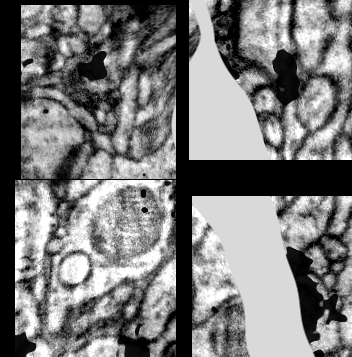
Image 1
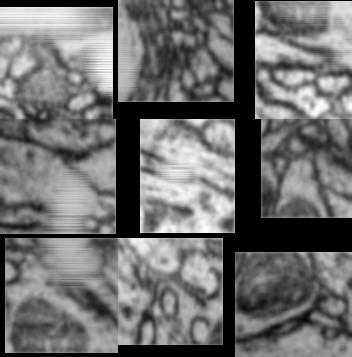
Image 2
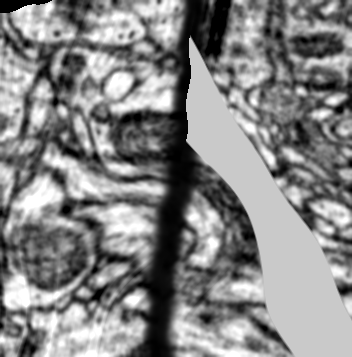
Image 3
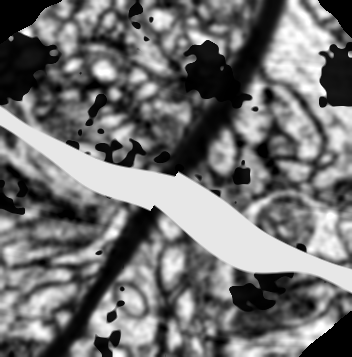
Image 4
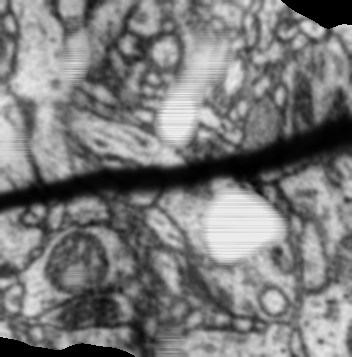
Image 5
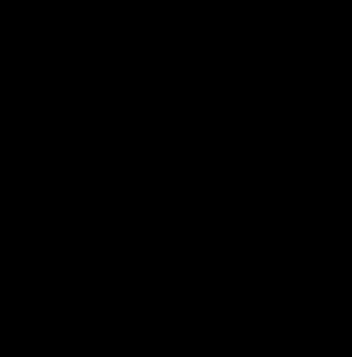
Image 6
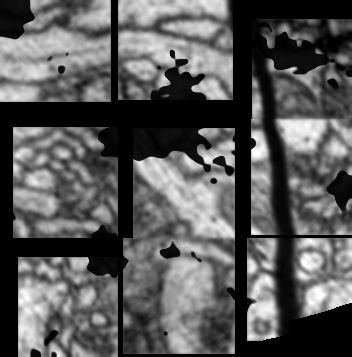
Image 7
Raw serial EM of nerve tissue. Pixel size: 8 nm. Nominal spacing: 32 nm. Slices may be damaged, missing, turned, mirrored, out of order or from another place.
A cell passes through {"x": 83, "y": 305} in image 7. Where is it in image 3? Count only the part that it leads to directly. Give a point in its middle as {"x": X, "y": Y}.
{"x": 322, "y": 113}

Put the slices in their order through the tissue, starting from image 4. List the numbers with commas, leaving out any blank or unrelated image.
4, 5, 7, 2, 3, 1

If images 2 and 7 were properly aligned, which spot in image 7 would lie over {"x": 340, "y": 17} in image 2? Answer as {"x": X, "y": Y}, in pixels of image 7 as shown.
{"x": 200, "y": 207}

